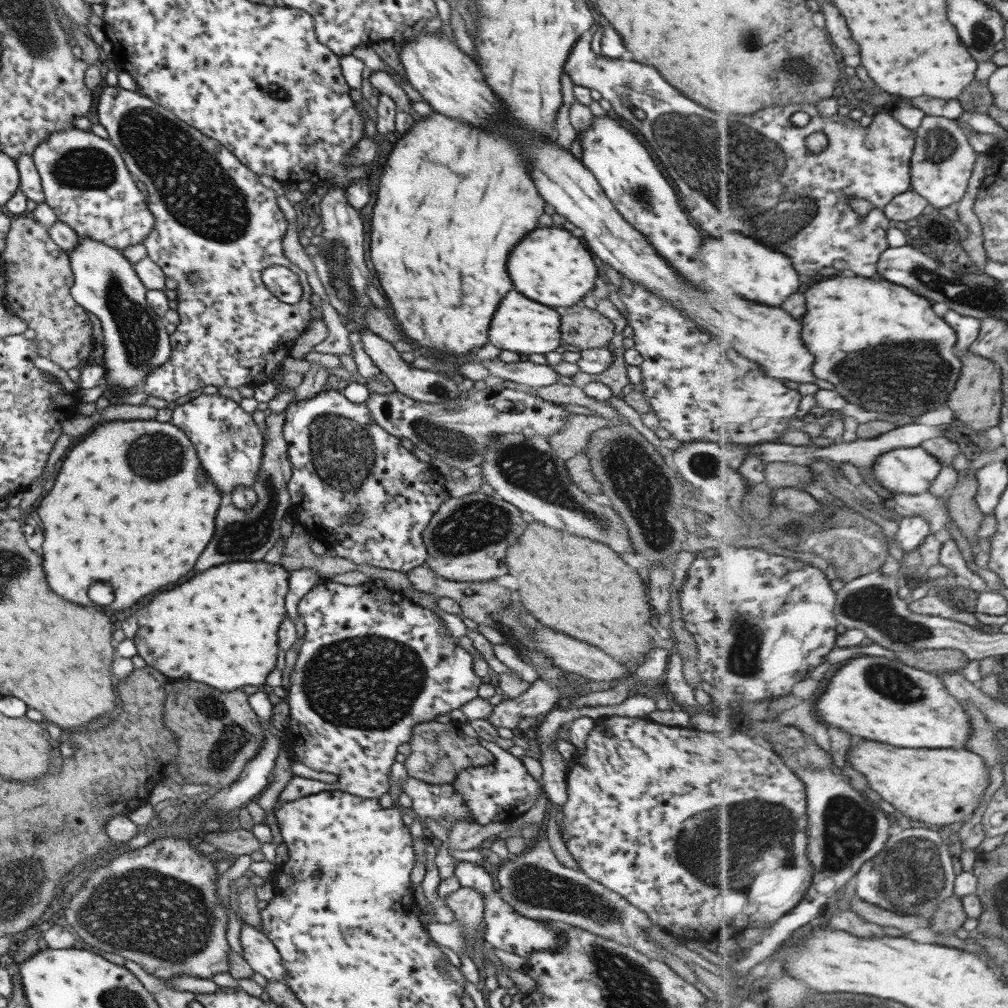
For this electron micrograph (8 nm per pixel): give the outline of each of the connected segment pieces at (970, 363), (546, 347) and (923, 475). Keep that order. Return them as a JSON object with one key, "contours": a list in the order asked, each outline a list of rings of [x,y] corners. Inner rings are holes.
{"contours":[[[[972,350],[961,353],[961,358],[963,359],[963,376],[951,394],[952,400],[949,400],[952,410],[956,410],[954,419],[964,421],[963,426],[980,432],[993,426],[1000,427],[1005,404],[1002,367],[999,367],[991,358],[976,354]]],[[[510,290],[494,318],[490,328],[490,344],[494,344],[500,350],[510,350],[516,354],[548,354],[554,352],[562,343],[560,334],[560,314],[548,306],[542,306],[538,302],[532,302],[530,298],[518,294],[516,290]]],[[[923,446],[890,450],[874,466],[876,482],[890,492],[906,495],[929,492],[942,472],[940,458]]]]}

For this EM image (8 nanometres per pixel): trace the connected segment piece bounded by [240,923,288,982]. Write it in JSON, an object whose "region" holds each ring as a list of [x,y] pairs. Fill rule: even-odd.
{"region":[[[244,923],[241,926],[240,944],[242,956],[254,972],[272,982],[284,981],[288,976],[278,949],[263,931]]]}

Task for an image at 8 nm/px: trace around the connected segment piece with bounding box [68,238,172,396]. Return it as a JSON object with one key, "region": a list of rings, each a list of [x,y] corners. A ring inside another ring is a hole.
{"region":[[[78,238],[78,244],[74,246],[74,250],[70,250],[68,252],[70,257],[70,266],[74,276],[74,284],[70,287],[70,292],[72,298],[80,305],[82,308],[85,308],[88,312],[96,315],[100,322],[102,323],[102,330],[104,334],[104,366],[105,366],[105,378],[103,380],[108,382],[108,388],[103,387],[105,389],[110,390],[110,394],[112,396],[125,395],[132,390],[132,388],[136,388],[136,386],[143,387],[144,380],[152,370],[154,370],[158,366],[162,366],[164,362],[168,362],[172,356],[172,345],[170,345],[170,335],[166,331],[166,320],[161,318],[154,309],[148,304],[146,291],[148,289],[142,284],[139,276],[136,274],[136,270],[134,268],[134,264],[131,263],[127,258],[122,256],[122,252],[120,249],[110,248],[110,246],[106,246],[101,242],[96,242],[96,240],[90,240],[90,238]]]}

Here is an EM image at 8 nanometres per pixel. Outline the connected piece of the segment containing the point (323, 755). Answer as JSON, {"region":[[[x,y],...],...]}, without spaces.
{"region":[[[323,580],[314,586],[308,594],[300,599],[298,603],[298,612],[304,620],[306,634],[304,643],[301,644],[298,660],[293,666],[290,674],[290,687],[288,688],[288,700],[290,721],[288,722],[288,732],[290,743],[291,760],[298,760],[308,766],[308,768],[316,770],[316,772],[330,772],[336,776],[336,782],[324,783],[315,779],[303,780],[300,778],[292,778],[288,789],[284,790],[278,798],[278,803],[288,801],[296,801],[298,798],[317,794],[347,794],[364,799],[380,799],[386,793],[389,793],[389,774],[394,764],[397,749],[400,744],[410,742],[412,736],[412,728],[416,724],[434,721],[437,716],[448,714],[456,708],[460,708],[466,702],[474,700],[478,696],[478,686],[481,684],[481,678],[476,676],[473,669],[473,657],[458,646],[456,638],[452,636],[450,630],[446,626],[446,622],[434,611],[424,607],[415,605],[411,599],[406,598],[401,592],[390,591],[387,588],[378,588],[373,581],[369,581],[360,586],[345,586],[338,582],[330,582]]]}

